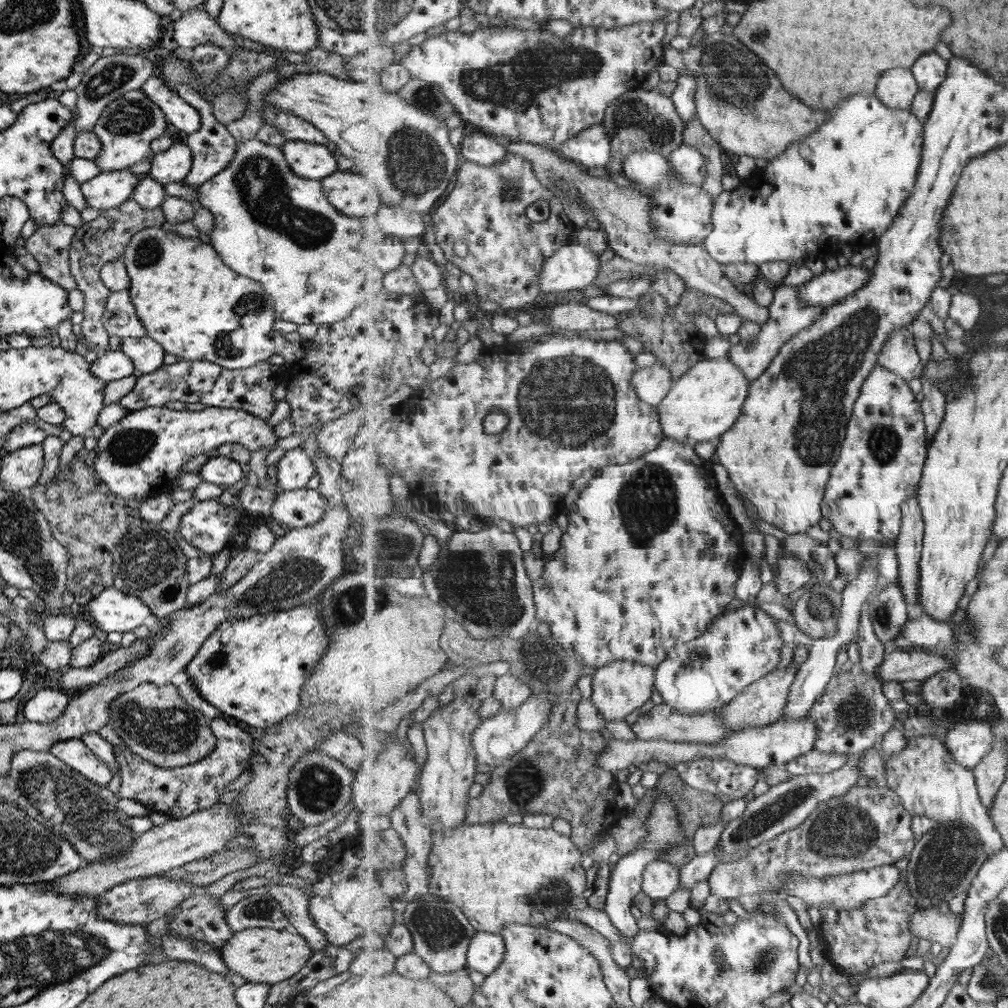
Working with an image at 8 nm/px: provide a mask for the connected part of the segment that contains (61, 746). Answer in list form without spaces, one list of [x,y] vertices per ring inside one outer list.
[[[79,739],[55,741],[47,751],[93,784],[105,787],[112,777],[110,768]]]

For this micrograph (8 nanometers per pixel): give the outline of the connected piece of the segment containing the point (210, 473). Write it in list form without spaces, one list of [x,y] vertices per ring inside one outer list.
[[[217,455],[209,457],[197,473],[203,482],[210,482],[217,486],[230,486],[241,479],[245,470],[229,457]]]

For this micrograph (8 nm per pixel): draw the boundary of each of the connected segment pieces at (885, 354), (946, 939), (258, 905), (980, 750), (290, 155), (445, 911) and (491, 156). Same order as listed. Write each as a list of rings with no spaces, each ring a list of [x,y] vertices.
[[[911,324],[896,330],[885,344],[877,360],[878,364],[900,375],[907,382],[914,378],[921,380],[924,365],[915,350]]]
[[[937,910],[915,912],[911,918],[911,933],[921,939],[937,942],[941,946],[950,947],[957,940],[958,931],[963,923],[962,915],[953,912],[941,914]]]
[[[268,893],[247,895],[240,898],[236,903],[235,906],[227,909],[227,914],[225,914],[225,923],[232,931],[251,928],[289,929],[288,921],[281,911],[281,906]]]
[[[980,719],[957,722],[946,736],[947,748],[955,762],[971,769],[981,763],[995,742],[992,726],[992,721]]]
[[[286,140],[280,147],[291,173],[299,178],[320,181],[343,167],[340,158],[322,144]]]
[[[431,893],[415,899],[406,907],[402,922],[414,938],[414,952],[430,966],[431,971],[451,973],[468,966],[468,948],[478,931],[469,923],[461,908]]]
[[[487,134],[465,138],[460,152],[467,161],[482,166],[492,166],[503,162],[508,150],[505,149],[505,146],[501,146],[494,136]]]

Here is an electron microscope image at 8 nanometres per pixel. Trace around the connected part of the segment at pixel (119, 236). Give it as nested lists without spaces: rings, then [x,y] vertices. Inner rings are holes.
[[[129,198],[115,208],[100,212],[95,219],[85,222],[77,228],[71,237],[68,248],[68,257],[71,276],[75,279],[76,288],[81,291],[82,296],[82,321],[80,323],[81,338],[85,339],[95,348],[108,350],[108,334],[101,324],[100,316],[103,312],[106,298],[110,293],[103,286],[99,276],[101,266],[110,260],[121,258],[125,247],[129,244],[130,238],[138,230],[151,227],[163,227],[165,225],[164,214],[159,206],[150,209],[141,208],[137,202]]]

